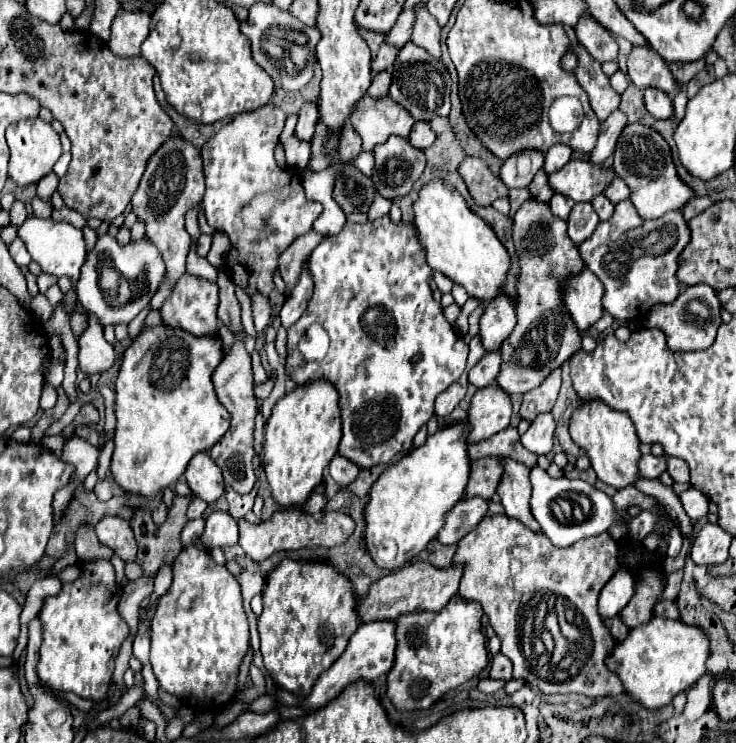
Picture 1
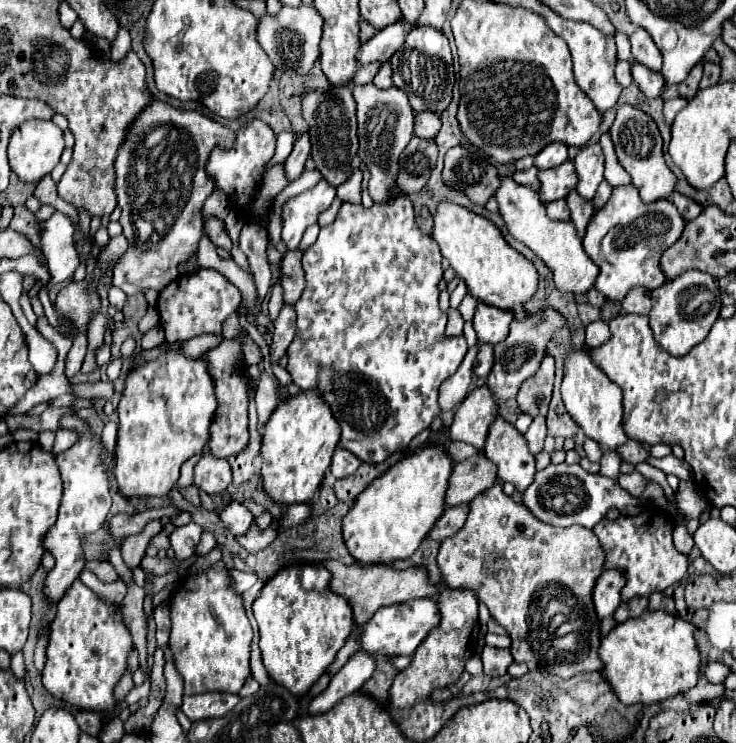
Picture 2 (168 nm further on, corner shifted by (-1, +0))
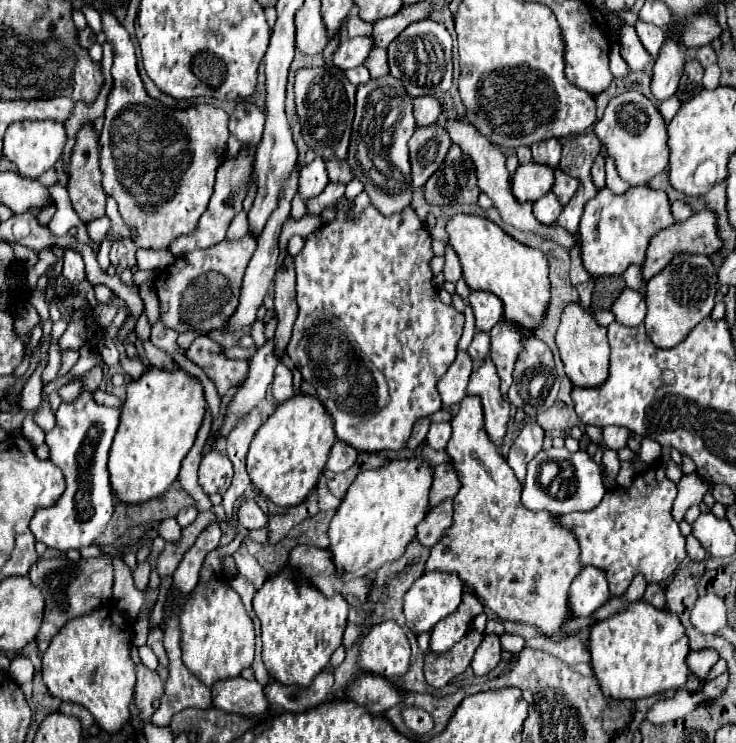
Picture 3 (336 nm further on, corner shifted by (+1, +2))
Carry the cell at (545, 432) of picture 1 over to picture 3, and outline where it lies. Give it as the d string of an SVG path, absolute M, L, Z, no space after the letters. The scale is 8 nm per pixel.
M528 422L522 426L520 434L516 436L516 440L512 442L510 450L508 450L508 464L514 468L516 478L522 482L526 476L526 466L528 462L542 450L542 440L544 440L544 430L534 424Z

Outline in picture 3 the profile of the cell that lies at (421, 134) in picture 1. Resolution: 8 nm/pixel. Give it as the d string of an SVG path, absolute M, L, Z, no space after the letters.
M418 96L412 102L414 102L414 118L418 126L430 126L442 114L442 104L434 96Z

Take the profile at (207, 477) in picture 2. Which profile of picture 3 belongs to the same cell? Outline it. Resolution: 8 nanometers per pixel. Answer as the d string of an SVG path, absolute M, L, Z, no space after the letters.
M212 450L204 454L198 470L202 490L206 494L224 494L232 482L232 462L224 452Z

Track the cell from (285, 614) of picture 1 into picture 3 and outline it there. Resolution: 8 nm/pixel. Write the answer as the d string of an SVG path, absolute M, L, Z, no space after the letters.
M284 568L264 582L254 596L254 612L262 622L262 660L270 676L284 686L308 686L328 666L348 624L348 602L326 598L294 568Z

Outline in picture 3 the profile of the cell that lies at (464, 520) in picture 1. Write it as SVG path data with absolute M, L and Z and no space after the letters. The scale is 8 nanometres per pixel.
M444 500L436 508L430 508L428 516L418 524L418 542L428 548L434 546L452 526L452 522L452 500Z

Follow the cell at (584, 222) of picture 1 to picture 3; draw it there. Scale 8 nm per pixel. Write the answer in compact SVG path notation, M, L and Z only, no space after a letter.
M556 168L556 180L554 180L554 188L552 192L558 196L560 204L568 204L568 200L574 196L574 192L578 190L580 180L574 176L568 176L562 168Z

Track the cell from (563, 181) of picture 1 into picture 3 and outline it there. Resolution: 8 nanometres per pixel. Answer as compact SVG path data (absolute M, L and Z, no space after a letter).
M536 162L520 164L512 174L512 194L520 202L534 202L552 190L554 170Z

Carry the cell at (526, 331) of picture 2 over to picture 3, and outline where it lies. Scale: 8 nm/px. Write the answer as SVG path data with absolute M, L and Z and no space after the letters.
M502 320L500 324L496 324L490 330L492 336L492 346L490 346L490 356L498 368L498 376L500 376L500 392L506 396L508 388L512 384L512 370L514 370L514 362L516 356L522 348L522 334L514 330L514 324L508 320Z

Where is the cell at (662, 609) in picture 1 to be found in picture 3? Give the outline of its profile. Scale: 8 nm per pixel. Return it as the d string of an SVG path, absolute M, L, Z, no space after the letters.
M648 584L646 592L644 592L644 600L652 602L656 608L666 608L666 598L664 598L664 590L660 584Z

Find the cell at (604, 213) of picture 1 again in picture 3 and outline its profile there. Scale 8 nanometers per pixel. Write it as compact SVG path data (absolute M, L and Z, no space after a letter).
M600 152L600 154L598 154L598 158L594 160L590 174L592 174L592 180L594 180L596 188L598 188L598 190L602 190L602 188L606 186L606 184L604 184L604 152Z

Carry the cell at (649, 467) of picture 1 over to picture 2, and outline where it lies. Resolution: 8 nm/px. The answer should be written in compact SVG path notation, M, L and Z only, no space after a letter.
M628 440L624 446L618 448L618 454L624 462L630 462L630 464L642 464L642 462L648 462L648 456L650 452L636 440Z

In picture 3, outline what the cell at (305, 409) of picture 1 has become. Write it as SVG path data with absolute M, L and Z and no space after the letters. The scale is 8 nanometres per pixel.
M294 394L290 400L278 404L274 414L258 428L250 450L248 450L248 476L252 484L258 488L260 494L264 494L268 500L272 500L276 506L296 506L304 502L304 498L316 488L316 482L326 468L328 454L336 442L334 424L328 412L324 410L322 402L308 394Z

